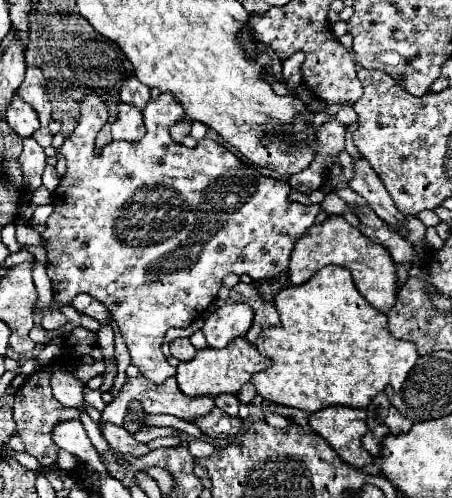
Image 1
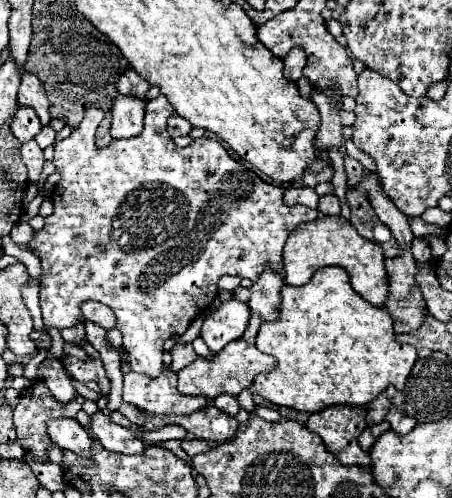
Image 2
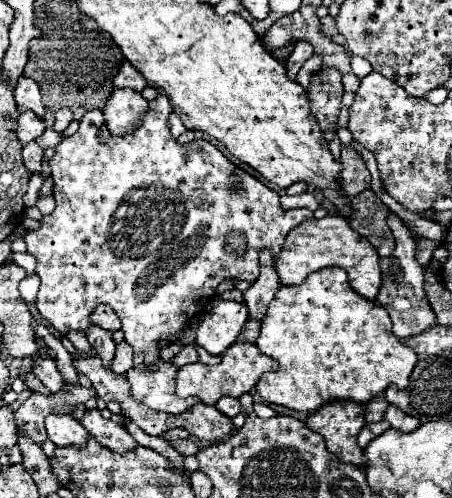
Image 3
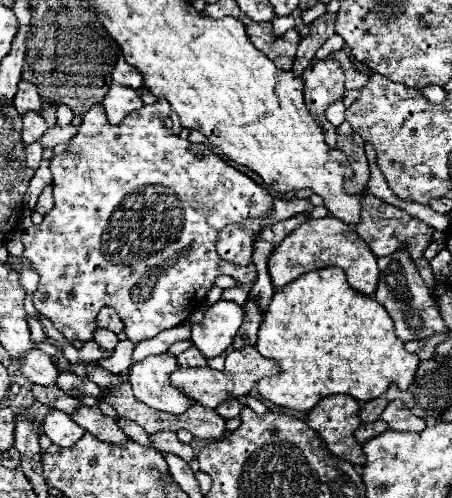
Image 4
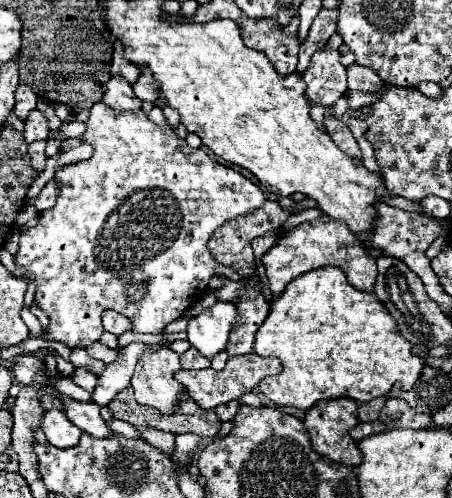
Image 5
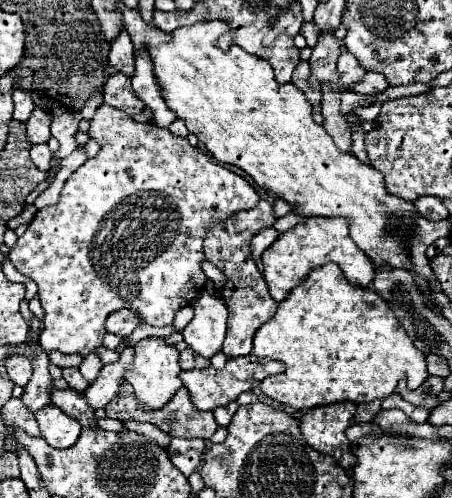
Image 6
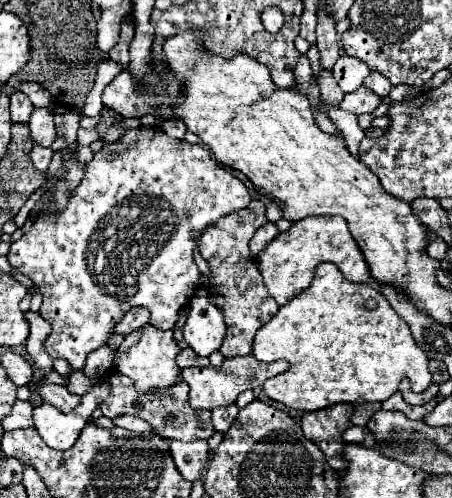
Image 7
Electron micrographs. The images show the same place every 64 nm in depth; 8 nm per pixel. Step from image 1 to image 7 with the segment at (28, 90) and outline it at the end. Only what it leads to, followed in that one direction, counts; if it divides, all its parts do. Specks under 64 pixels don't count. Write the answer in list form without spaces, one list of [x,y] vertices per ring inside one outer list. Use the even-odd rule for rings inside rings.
[[[14,92],[10,96],[10,112],[12,112],[14,122],[28,122],[32,110],[34,110],[34,106],[24,92]]]

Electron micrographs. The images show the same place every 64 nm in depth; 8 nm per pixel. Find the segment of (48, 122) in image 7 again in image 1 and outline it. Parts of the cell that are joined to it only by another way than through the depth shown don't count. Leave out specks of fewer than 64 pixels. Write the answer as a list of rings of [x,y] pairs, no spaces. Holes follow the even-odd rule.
[[[18,94],[12,98],[12,104],[8,106],[6,122],[22,138],[32,136],[40,128],[40,122],[36,120],[36,112],[32,110],[32,106],[28,106],[24,100],[20,100]]]

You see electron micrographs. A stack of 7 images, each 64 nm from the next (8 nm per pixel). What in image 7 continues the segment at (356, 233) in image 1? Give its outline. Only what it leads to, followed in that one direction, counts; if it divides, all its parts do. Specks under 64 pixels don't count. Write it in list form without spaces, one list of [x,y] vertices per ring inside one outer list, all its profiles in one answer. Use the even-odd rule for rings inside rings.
[[[310,216],[296,224],[292,224],[290,230],[280,232],[256,258],[258,270],[264,278],[264,284],[270,292],[270,296],[278,302],[278,306],[284,306],[292,296],[308,288],[308,284],[314,278],[314,268],[322,262],[334,262],[344,278],[350,282],[368,282],[372,274],[368,272],[368,264],[358,248],[358,244],[352,240],[352,234],[348,230],[348,222],[340,216]]]

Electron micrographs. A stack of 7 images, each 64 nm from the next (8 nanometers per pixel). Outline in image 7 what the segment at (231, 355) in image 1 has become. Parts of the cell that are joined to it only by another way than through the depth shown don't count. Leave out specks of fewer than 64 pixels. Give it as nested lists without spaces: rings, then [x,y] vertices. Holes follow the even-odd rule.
[[[252,354],[238,356],[238,358],[226,358],[220,368],[206,366],[206,368],[184,368],[182,378],[190,386],[190,404],[198,410],[214,410],[218,406],[228,406],[236,402],[236,396],[244,390],[252,390],[256,386],[262,386],[264,380],[282,374],[288,370],[286,360],[278,362],[260,362]]]

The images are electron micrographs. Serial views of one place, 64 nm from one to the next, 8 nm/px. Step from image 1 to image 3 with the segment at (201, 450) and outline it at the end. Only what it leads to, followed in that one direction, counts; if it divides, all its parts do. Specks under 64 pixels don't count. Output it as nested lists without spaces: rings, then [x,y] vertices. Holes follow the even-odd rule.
[[[172,440],[170,442],[182,456],[194,456],[200,448],[196,442],[190,442],[190,440]]]

